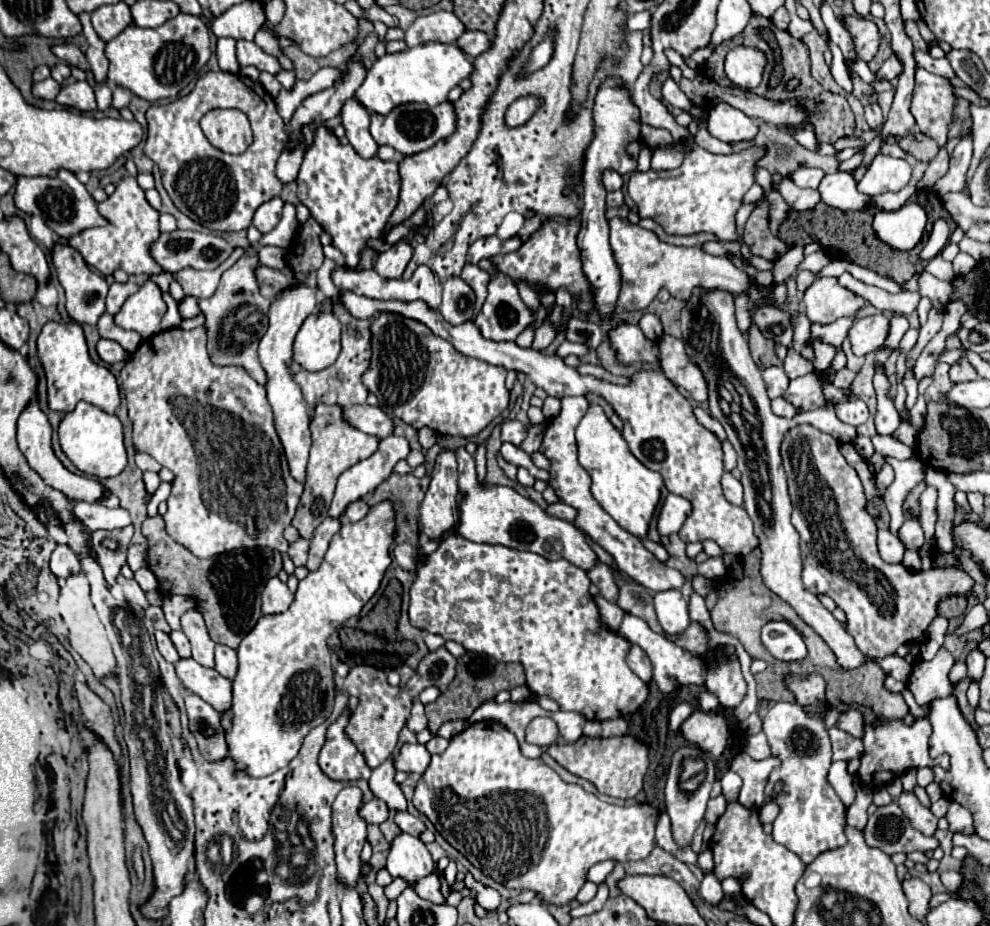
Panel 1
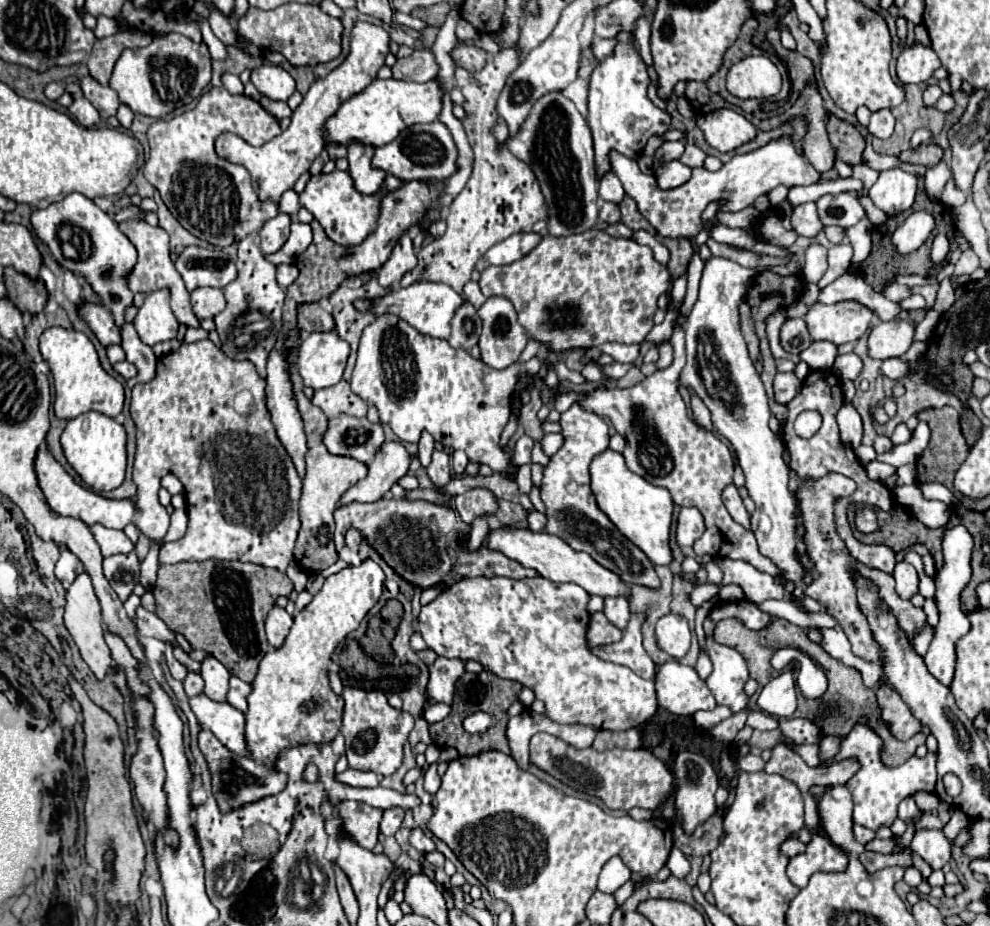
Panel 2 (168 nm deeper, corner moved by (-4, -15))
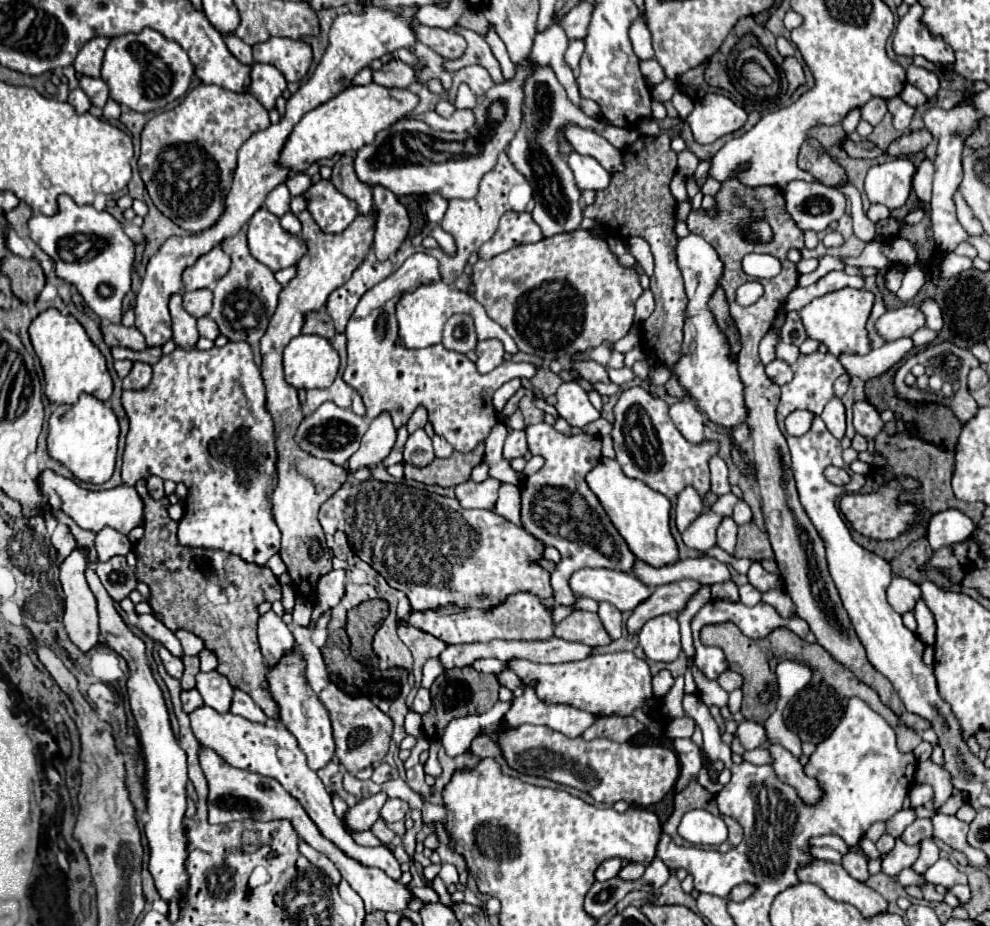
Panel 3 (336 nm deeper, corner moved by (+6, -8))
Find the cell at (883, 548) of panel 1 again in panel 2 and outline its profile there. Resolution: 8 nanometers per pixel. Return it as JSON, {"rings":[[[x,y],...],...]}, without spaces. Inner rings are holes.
{"rings":[[[896,563],[894,569],[894,579],[896,579],[896,593],[902,599],[912,599],[918,593],[918,573],[910,563]]]}

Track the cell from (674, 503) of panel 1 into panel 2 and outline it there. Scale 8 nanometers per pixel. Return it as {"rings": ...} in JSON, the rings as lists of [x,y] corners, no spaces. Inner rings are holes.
{"rings":[[[684,507],[678,517],[678,529],[676,529],[676,539],[682,547],[692,547],[696,539],[702,537],[704,533],[704,517],[696,507]]]}

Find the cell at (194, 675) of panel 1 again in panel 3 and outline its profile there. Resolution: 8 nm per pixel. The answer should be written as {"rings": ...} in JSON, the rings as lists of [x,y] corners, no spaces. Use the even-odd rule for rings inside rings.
{"rings":[[[200,706],[200,708],[196,708],[196,712],[190,712],[190,720],[192,720],[192,732],[198,738],[198,742],[202,746],[216,750],[230,766],[248,768],[248,770],[258,772],[262,776],[276,778],[302,804],[302,808],[308,812],[312,822],[320,828],[320,834],[324,838],[332,840],[332,844],[336,844],[346,856],[358,860],[364,866],[376,866],[392,878],[400,878],[400,874],[402,874],[400,864],[386,846],[376,846],[376,848],[360,846],[346,832],[340,818],[334,814],[330,794],[326,792],[322,780],[318,778],[318,774],[312,768],[308,768],[308,760],[306,760],[302,748],[298,746],[298,740],[284,726],[254,724],[250,720],[244,720],[242,716],[232,714],[232,712],[220,714],[208,706]]]}

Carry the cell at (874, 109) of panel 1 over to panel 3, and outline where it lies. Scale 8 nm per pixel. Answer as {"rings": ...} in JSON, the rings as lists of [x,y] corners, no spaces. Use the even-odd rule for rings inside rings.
{"rings":[[[872,98],[870,102],[866,102],[866,104],[860,108],[860,112],[862,112],[862,120],[866,120],[866,122],[872,124],[872,126],[876,126],[876,124],[882,122],[882,118],[884,118],[884,114],[886,114],[886,100],[882,100],[882,98]]]}

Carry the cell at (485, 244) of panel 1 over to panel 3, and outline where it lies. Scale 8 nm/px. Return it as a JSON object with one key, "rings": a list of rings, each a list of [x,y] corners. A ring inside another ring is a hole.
{"rings":[[[506,212],[500,218],[500,226],[496,234],[478,250],[482,260],[490,260],[496,254],[502,254],[518,244],[530,244],[542,240],[540,226],[532,220],[528,212]]]}

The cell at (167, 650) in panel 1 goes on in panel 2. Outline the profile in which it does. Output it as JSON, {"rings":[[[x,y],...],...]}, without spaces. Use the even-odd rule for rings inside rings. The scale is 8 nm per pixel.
{"rings":[[[166,645],[166,663],[168,663],[168,669],[170,669],[172,677],[178,679],[178,681],[184,681],[184,677],[188,675],[188,669],[182,663],[176,661],[176,657],[172,655],[172,647],[170,645]]]}

